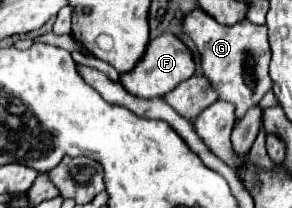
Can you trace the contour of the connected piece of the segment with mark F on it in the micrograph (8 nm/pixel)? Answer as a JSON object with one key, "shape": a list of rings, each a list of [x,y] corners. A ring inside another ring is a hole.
{"shape":[[[165,32],[165,34],[161,34],[149,42],[145,56],[135,66],[133,72],[121,74],[121,84],[133,96],[155,98],[155,96],[165,96],[167,92],[171,92],[171,88],[175,88],[179,82],[191,78],[193,74],[195,74],[195,62],[193,62],[191,50],[187,50],[187,46],[175,34]]]}

